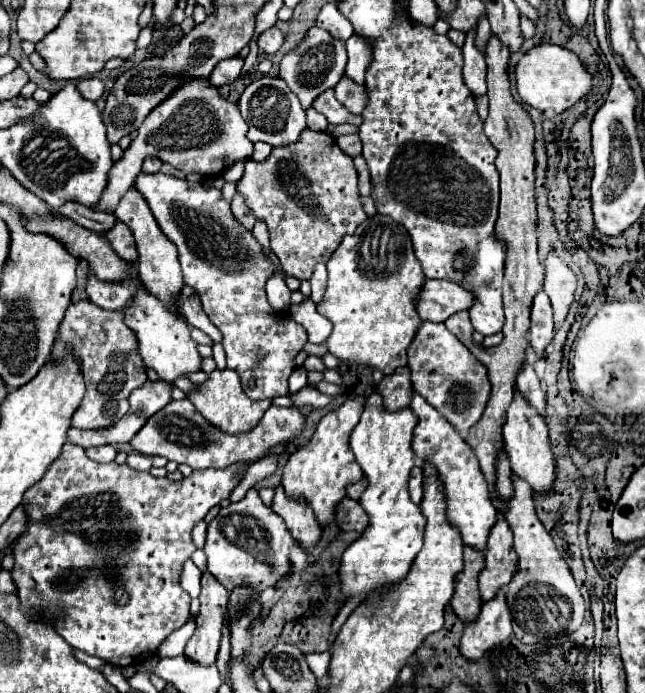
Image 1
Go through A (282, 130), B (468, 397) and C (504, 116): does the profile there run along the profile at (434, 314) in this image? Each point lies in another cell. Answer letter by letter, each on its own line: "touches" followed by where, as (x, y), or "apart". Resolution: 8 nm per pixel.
A: apart
B: touches (433, 321)
C: touches (454, 314)

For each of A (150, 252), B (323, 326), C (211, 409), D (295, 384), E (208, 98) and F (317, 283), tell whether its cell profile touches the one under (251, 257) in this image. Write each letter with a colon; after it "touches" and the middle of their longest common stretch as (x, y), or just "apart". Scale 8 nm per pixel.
A: touches (162, 232)
B: touches (299, 324)
C: touches (241, 386)
D: touches (288, 379)
E: touches (135, 178)
F: apart

